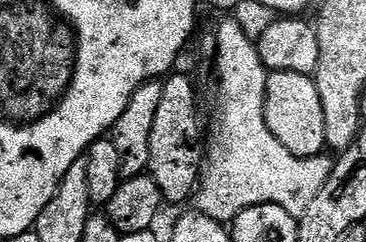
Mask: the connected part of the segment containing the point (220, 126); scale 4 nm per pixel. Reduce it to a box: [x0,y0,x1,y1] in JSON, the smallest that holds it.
[195,17,334,225]

